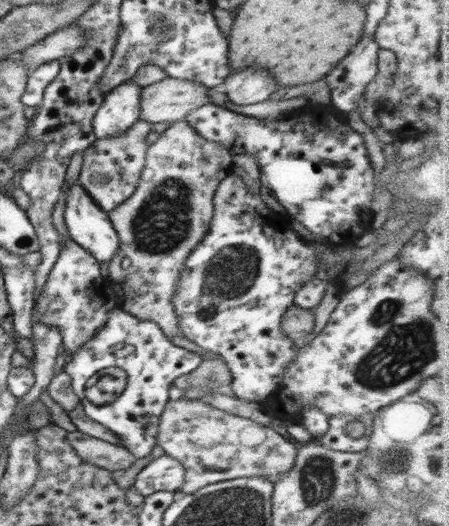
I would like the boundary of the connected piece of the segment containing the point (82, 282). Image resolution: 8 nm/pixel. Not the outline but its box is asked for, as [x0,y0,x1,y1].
[32,239,119,360]

